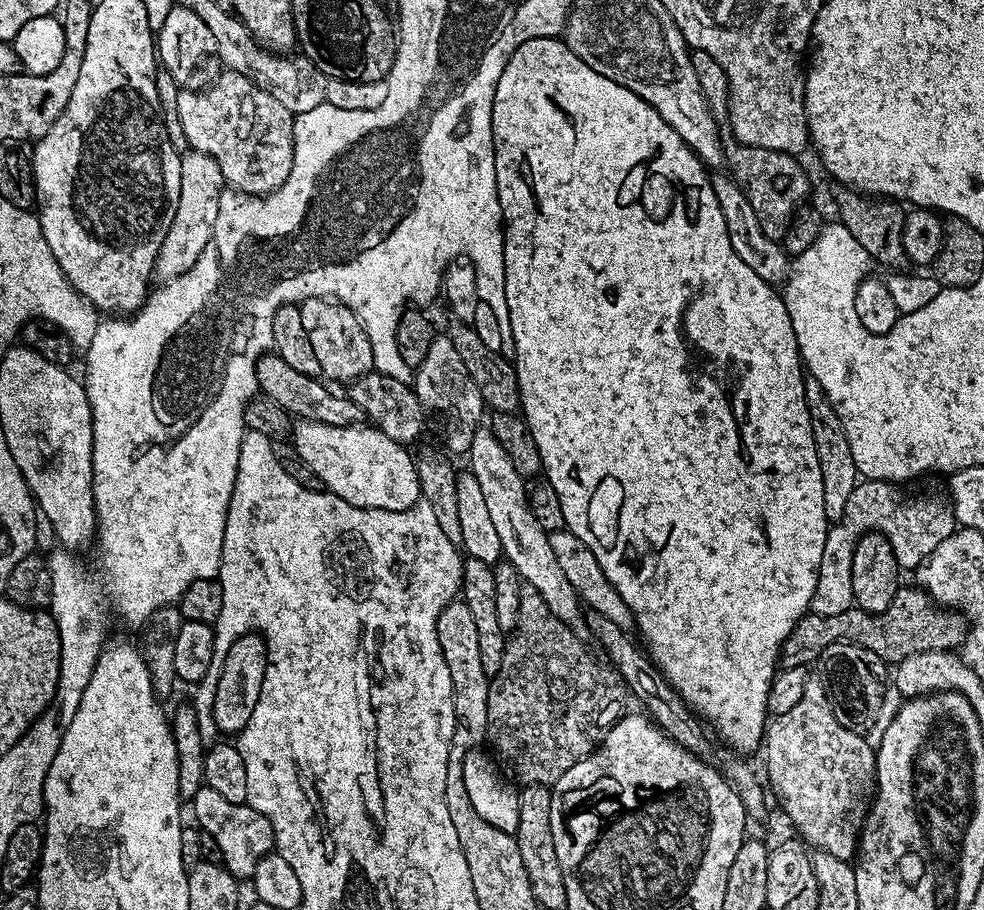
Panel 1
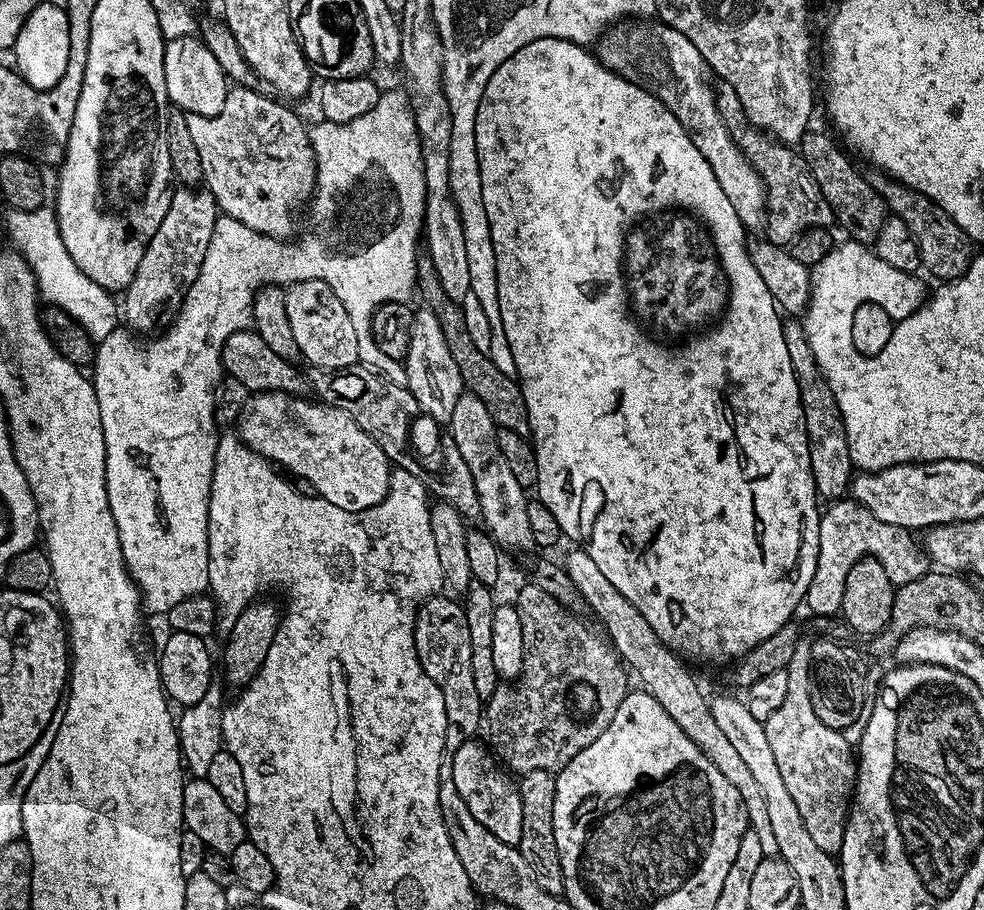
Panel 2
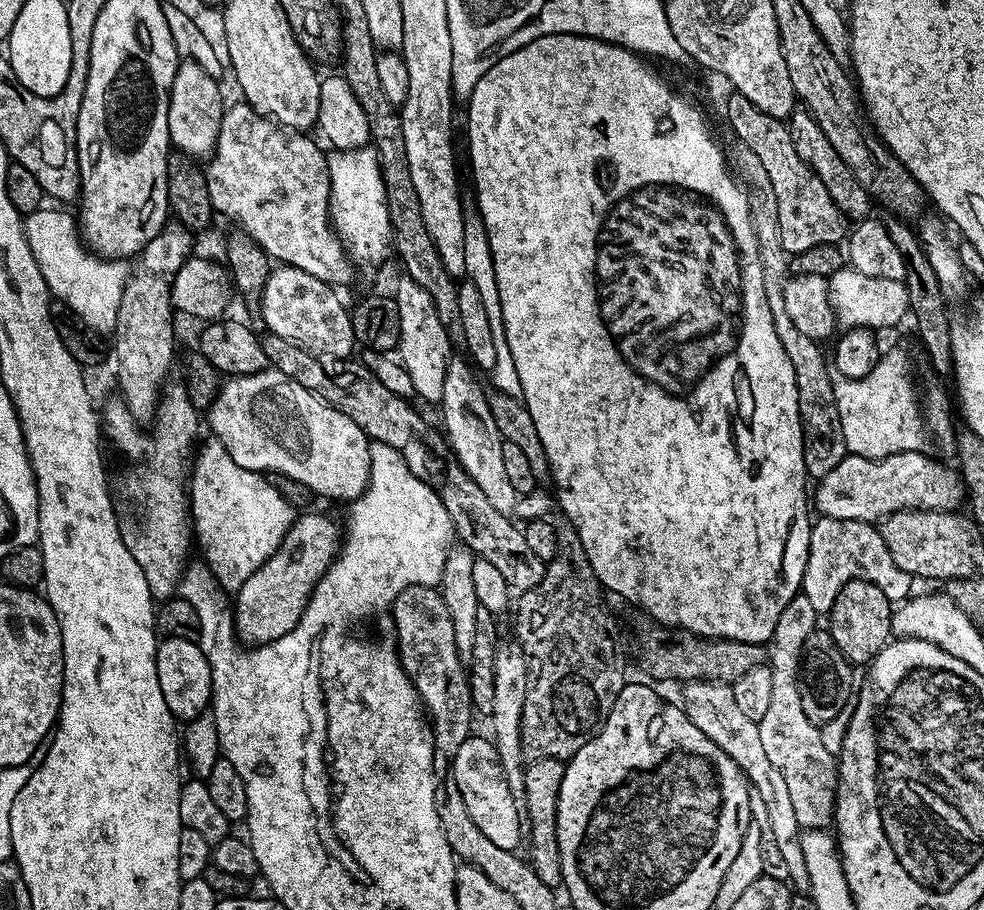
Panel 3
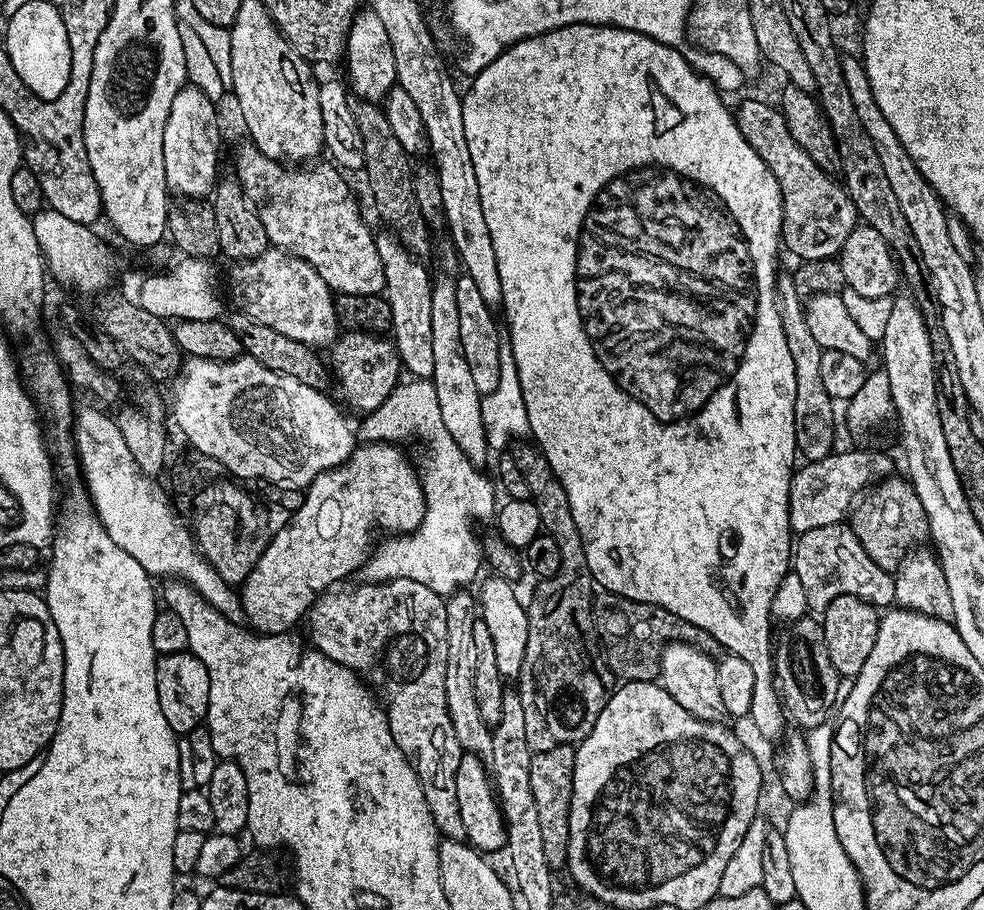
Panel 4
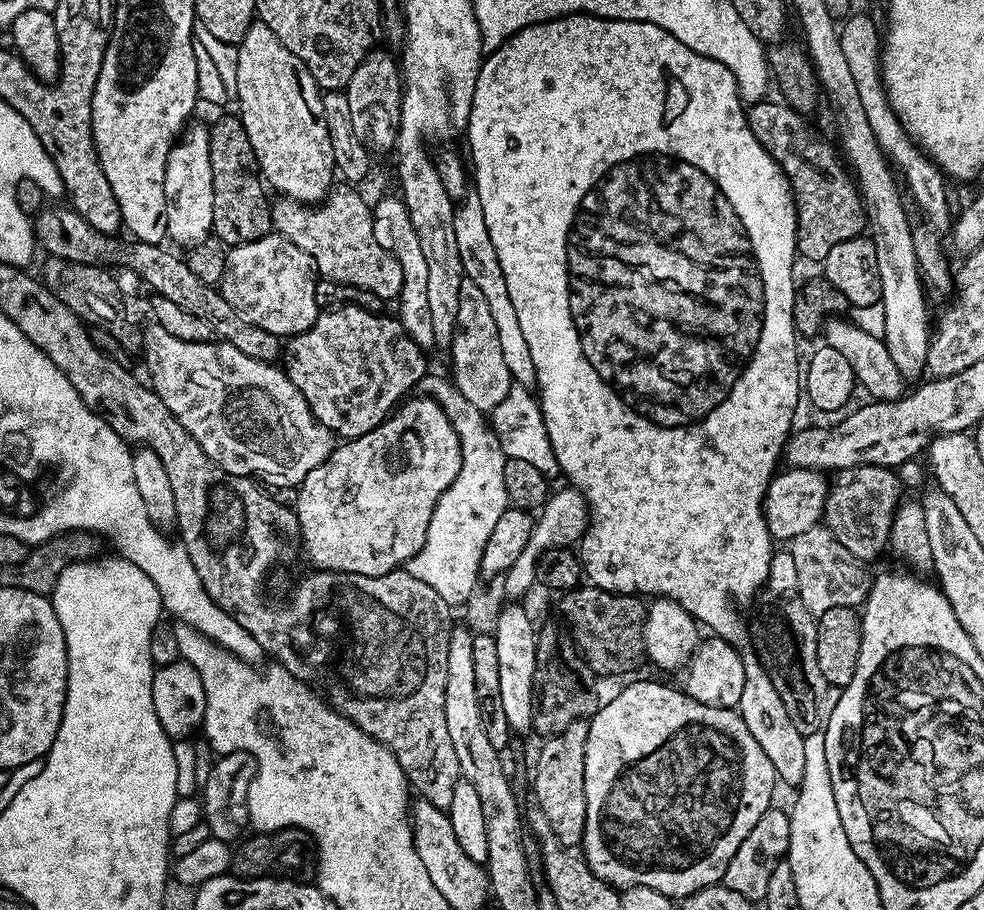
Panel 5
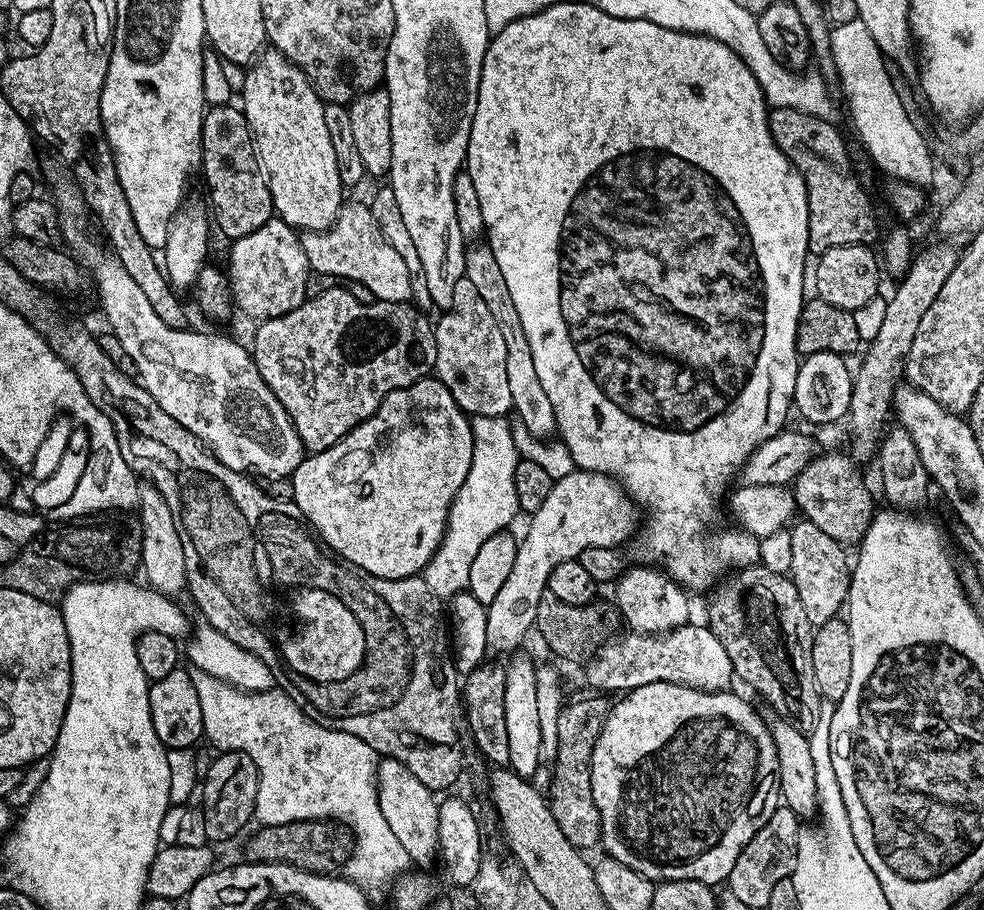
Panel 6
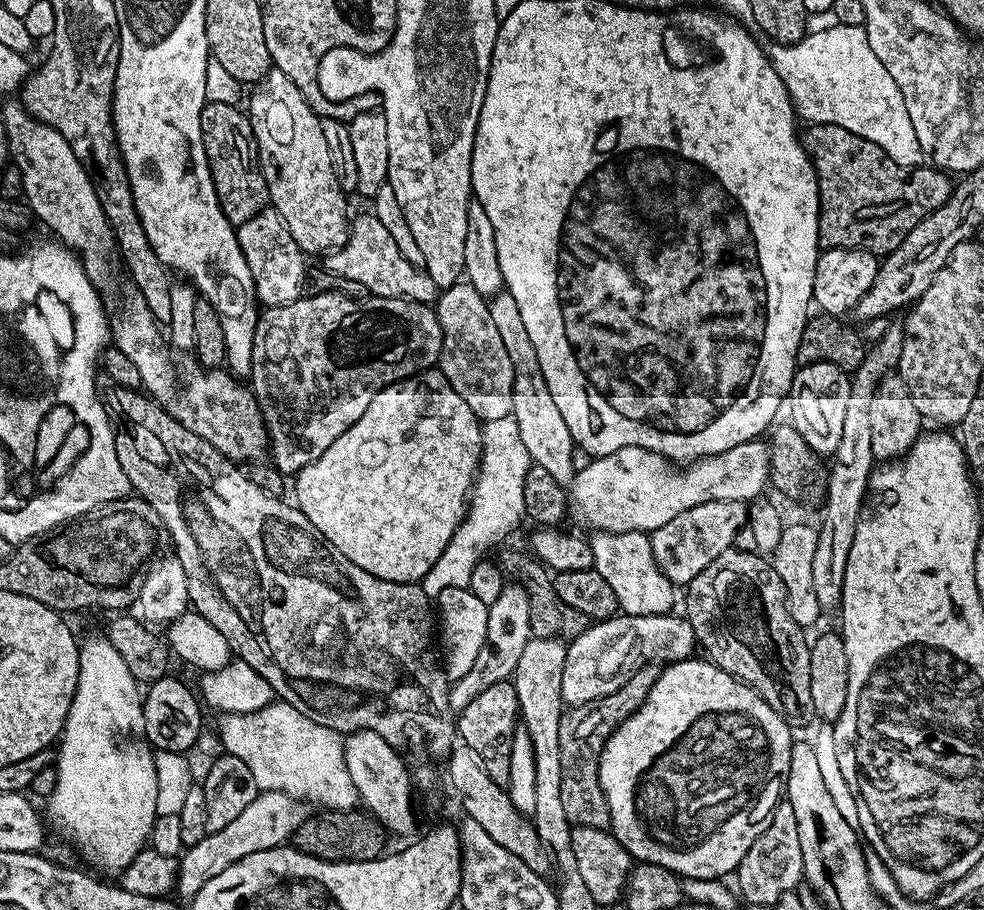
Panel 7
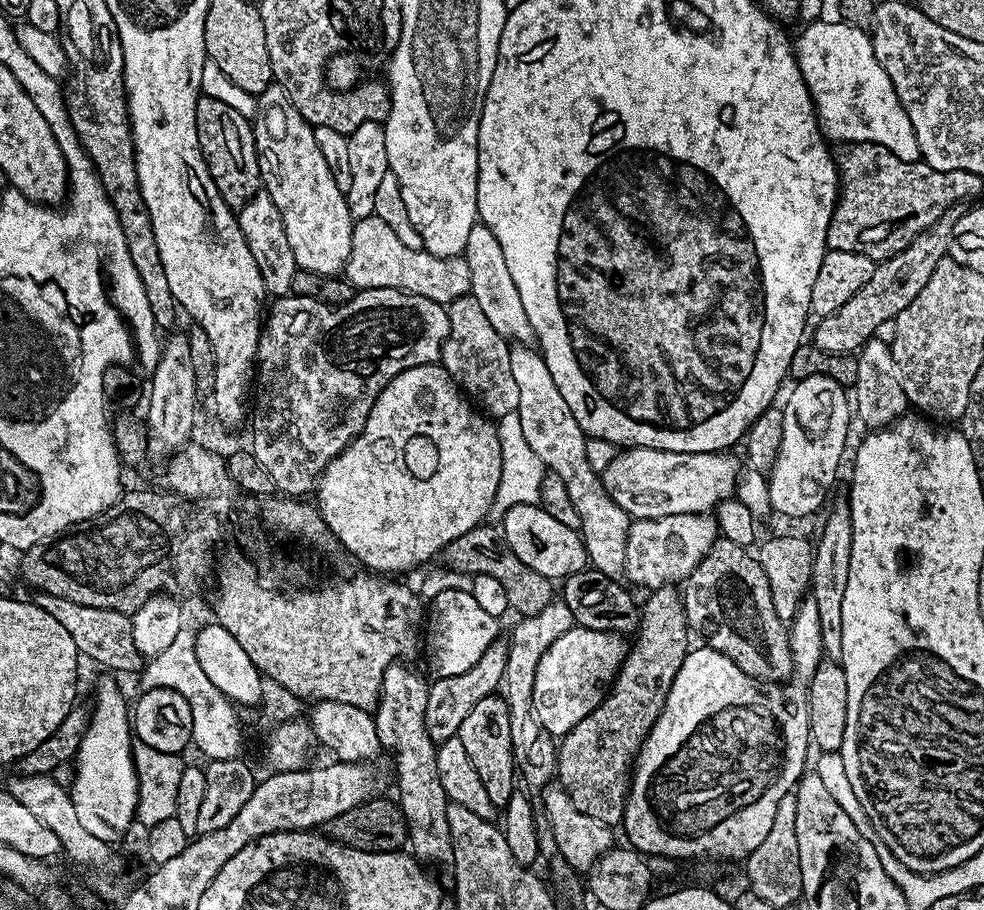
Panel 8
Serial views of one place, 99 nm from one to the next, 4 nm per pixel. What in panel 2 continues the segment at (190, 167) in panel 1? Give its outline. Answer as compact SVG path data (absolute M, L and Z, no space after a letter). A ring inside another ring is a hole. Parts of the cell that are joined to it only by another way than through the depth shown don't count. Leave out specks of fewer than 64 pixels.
M180 186L173 191L166 218L154 230L130 286L122 293L122 320L129 329L155 333L176 319L184 294L206 258L217 215L216 200L207 190Z

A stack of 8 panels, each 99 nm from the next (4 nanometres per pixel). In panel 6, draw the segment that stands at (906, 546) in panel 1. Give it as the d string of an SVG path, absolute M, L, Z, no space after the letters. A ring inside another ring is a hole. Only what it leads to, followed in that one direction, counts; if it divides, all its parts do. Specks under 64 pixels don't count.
M801 519L791 525L790 547L790 570L787 575L798 590L798 598L802 598L802 610L806 610L806 618L813 626L837 619L848 599L850 556L844 553L847 552L845 545L830 538L830 534L818 530L812 520Z

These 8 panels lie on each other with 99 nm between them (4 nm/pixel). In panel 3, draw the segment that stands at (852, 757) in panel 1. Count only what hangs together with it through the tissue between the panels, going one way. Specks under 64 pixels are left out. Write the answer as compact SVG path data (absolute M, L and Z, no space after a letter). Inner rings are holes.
M803 594L794 597L786 610L782 610L782 618L778 618L778 626L774 626L770 641L774 690L770 707L758 721L762 746L770 762L778 766L782 778L786 778L786 790L790 790L790 802L794 805L794 818L798 818L804 830L827 829L833 823L836 811L838 760L833 749L825 744L821 729L806 718L800 693L800 657L804 654L804 640L817 631L816 620L818 614L814 605Z

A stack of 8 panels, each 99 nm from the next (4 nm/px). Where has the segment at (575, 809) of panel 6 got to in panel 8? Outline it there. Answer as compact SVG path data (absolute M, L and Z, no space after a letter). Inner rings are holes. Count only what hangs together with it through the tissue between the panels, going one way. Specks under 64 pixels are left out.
M665 586L647 595L638 625L640 641L631 645L622 667L615 673L612 693L605 700L603 697L590 714L564 735L556 753L559 787L582 814L590 814L590 818L598 818L598 822L609 826L619 825L624 819L634 757L639 754L658 714L662 714L676 671L690 650L681 593L675 587Z

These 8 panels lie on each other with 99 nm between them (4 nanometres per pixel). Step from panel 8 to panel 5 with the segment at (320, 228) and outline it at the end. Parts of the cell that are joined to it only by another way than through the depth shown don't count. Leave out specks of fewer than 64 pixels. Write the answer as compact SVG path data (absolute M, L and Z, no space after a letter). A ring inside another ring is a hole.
M259 18L253 19L246 30L246 38L242 38L238 45L238 94L234 100L240 103L238 115L246 130L246 138L250 138L250 146L254 146L263 179L271 187L273 184L281 197L300 204L319 204L333 187L332 176L334 180L336 172L334 146L330 146L330 130L322 110L322 90L302 58L290 54L290 50L282 46L278 34Z

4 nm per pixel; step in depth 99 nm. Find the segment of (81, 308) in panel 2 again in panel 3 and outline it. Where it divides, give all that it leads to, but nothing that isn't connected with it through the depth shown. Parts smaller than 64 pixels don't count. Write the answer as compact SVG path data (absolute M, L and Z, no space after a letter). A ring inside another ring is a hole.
M42 206L37 212L23 217L24 233L30 242L30 250L48 283L49 293L61 300L68 309L82 318L86 326L97 334L115 333L118 322L118 306L122 302L124 283L130 275L129 265L109 262L82 243L78 224L56 208Z

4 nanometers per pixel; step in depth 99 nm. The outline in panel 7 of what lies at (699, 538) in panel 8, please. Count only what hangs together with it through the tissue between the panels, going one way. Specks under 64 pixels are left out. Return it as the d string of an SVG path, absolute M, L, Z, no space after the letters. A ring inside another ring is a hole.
M702 502L702 506L690 506L690 510L682 510L678 518L670 518L666 526L658 526L650 535L654 562L661 574L674 586L686 586L718 554L733 547L736 535L745 527L748 509L745 502Z

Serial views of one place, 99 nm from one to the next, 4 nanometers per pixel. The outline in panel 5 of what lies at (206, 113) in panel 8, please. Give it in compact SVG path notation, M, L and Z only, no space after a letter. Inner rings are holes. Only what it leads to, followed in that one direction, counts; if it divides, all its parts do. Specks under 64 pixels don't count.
M239 115L220 116L208 128L210 138L210 170L214 174L214 218L212 231L225 246L254 242L273 231L270 199L264 193L260 165L246 138Z

